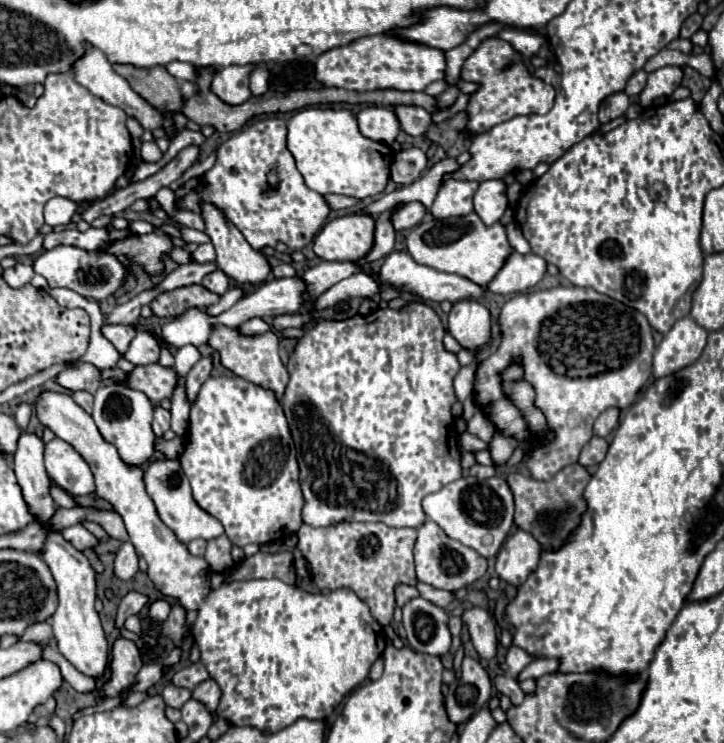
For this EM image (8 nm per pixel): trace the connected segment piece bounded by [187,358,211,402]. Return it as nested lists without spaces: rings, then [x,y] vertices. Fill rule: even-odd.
[[[211,358],[199,360],[199,362],[191,368],[191,372],[187,374],[187,398],[189,398],[191,402],[195,400],[201,384],[209,378],[209,374],[211,374]]]

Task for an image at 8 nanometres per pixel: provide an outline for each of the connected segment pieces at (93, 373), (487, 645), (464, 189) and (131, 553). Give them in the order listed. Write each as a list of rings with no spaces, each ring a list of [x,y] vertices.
[[[83,364],[79,368],[69,366],[67,370],[63,370],[57,376],[57,382],[69,390],[91,390],[91,392],[95,392],[99,388],[99,376],[101,376],[101,372],[95,366]]]
[[[473,606],[465,610],[461,618],[463,618],[463,624],[467,624],[469,628],[471,642],[479,652],[479,656],[485,660],[491,660],[497,654],[497,634],[495,634],[495,624],[491,616],[483,608]]]
[[[455,178],[445,180],[431,206],[431,214],[437,220],[467,216],[471,212],[471,200],[477,188],[479,188],[477,180],[455,180]]]
[[[123,542],[117,558],[115,558],[115,576],[121,580],[131,580],[139,572],[137,568],[137,554],[131,542]]]

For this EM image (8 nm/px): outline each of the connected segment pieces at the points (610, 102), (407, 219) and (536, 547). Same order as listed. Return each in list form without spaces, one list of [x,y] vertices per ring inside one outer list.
[[[617,92],[611,94],[603,104],[601,104],[601,112],[599,112],[599,122],[607,124],[619,116],[623,116],[629,108],[629,98],[625,92]]]
[[[413,202],[413,204],[403,204],[401,208],[395,208],[393,214],[391,214],[393,228],[395,228],[395,230],[413,228],[413,226],[417,226],[417,224],[423,220],[425,212],[427,212],[427,210],[423,208],[423,204],[417,204],[417,202]]]
[[[519,528],[505,540],[505,546],[497,554],[495,570],[499,578],[505,580],[507,584],[519,586],[537,568],[539,556],[541,544],[537,544],[537,540],[529,532]]]

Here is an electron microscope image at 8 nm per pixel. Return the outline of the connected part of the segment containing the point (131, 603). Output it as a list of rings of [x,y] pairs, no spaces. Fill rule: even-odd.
[[[127,592],[127,594],[121,598],[121,602],[119,602],[117,620],[115,620],[117,628],[123,626],[123,622],[125,622],[127,616],[139,614],[147,604],[149,604],[149,598],[147,598],[145,594],[139,594],[139,592]]]

